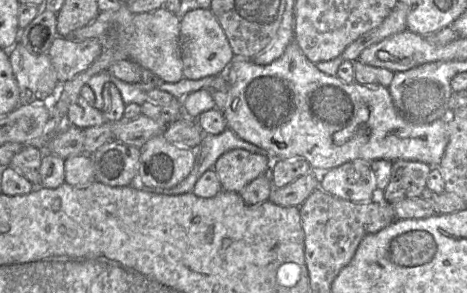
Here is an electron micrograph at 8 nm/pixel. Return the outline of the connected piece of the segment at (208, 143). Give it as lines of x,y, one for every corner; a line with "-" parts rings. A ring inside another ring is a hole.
226,128
221,134
209,135
204,134
203,139
199,146
195,149
195,162
191,172
179,183
171,188
147,188
153,192
166,194
166,195
177,195
192,192
193,188
202,176
202,174
213,169
218,158
224,153
233,149
244,149
251,153
257,153
264,155
270,159
270,161
275,161
279,159
272,159
272,155
252,143
244,141
238,137
232,130

